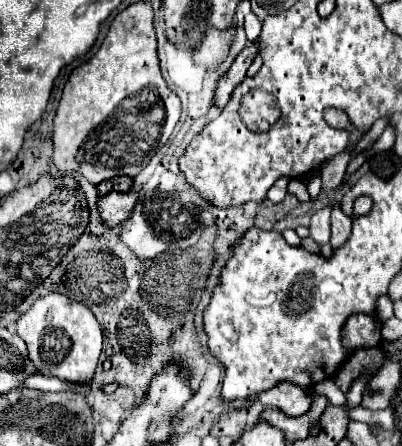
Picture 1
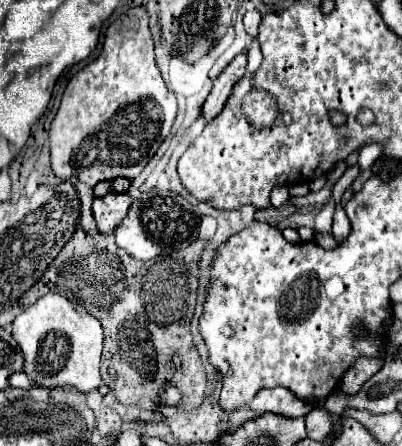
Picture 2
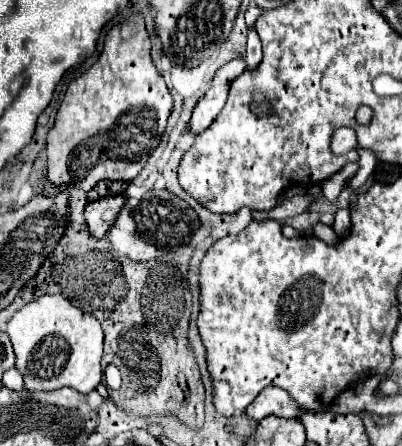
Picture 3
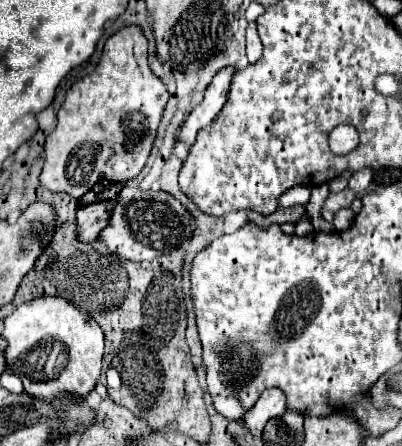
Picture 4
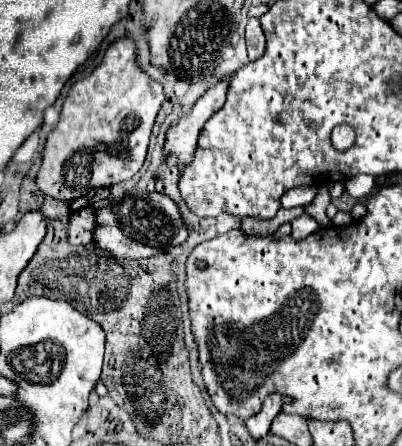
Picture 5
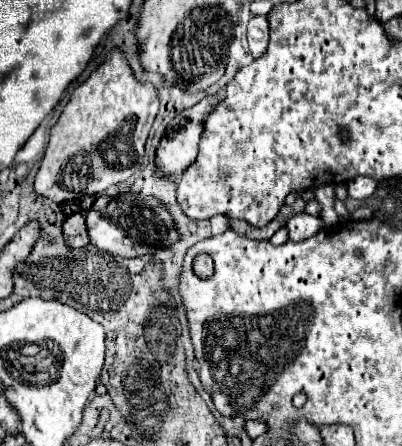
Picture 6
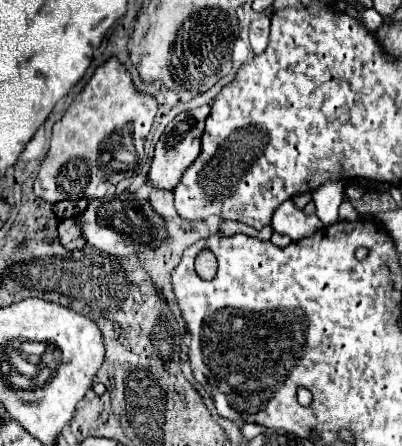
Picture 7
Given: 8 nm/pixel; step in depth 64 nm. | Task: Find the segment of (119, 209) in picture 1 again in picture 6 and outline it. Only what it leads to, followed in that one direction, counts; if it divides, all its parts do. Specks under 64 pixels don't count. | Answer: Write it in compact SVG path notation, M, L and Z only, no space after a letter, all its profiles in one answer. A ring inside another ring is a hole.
M76 212L76 214L66 218L66 222L64 222L64 242L70 248L84 248L90 242L86 220L84 220L82 212Z

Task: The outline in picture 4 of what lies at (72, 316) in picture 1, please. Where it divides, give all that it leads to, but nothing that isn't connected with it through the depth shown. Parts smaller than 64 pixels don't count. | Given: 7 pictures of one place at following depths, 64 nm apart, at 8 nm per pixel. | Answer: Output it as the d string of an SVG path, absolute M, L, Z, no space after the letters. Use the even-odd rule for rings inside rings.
M40 296L18 306L6 320L2 336L8 340L8 368L22 380L24 392L44 400L64 392L86 396L94 390L104 356L104 332L98 322L58 296Z

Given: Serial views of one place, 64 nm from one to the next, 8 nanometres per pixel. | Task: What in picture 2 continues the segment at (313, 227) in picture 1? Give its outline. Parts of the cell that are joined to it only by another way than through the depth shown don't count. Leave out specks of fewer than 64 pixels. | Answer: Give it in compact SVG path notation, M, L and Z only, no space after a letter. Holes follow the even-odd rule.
M331 198L330 202L316 214L316 224L314 224L314 232L316 234L330 234L330 226L333 223L334 212L335 202Z

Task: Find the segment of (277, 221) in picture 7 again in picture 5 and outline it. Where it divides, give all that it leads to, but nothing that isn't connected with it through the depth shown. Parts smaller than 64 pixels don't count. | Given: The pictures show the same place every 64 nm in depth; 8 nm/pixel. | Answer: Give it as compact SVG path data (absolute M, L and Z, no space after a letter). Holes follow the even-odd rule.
M302 214L300 218L296 218L296 220L292 222L292 238L294 238L294 240L302 240L302 238L310 236L310 234L316 232L316 230L318 230L318 224L316 224L316 220L310 218L308 214Z

